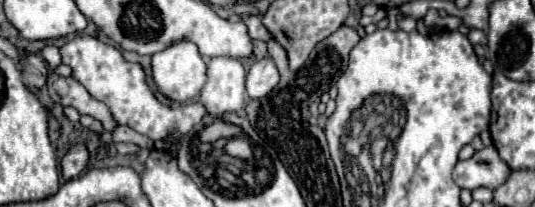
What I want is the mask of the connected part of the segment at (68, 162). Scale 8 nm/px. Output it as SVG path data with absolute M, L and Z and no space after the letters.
M76 144L62 159L62 175L66 179L76 177L88 163L88 150L84 144Z

